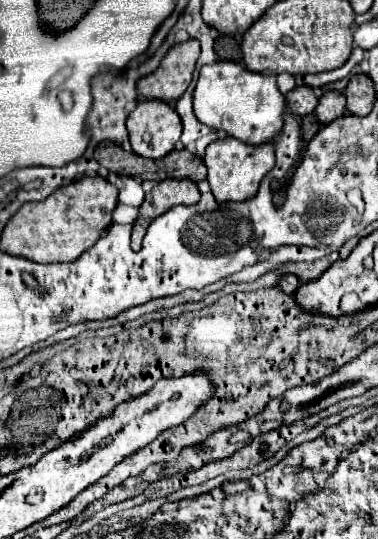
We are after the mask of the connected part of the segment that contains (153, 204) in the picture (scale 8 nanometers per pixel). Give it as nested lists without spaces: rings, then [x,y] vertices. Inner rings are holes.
[[[168,178],[158,182],[150,196],[146,196],[144,204],[140,206],[140,214],[138,220],[134,224],[132,230],[132,250],[140,250],[142,238],[146,234],[146,228],[150,226],[150,222],[164,214],[168,208],[176,206],[176,204],[196,204],[200,200],[200,190],[196,186],[196,182],[192,180],[176,180],[176,178]]]

